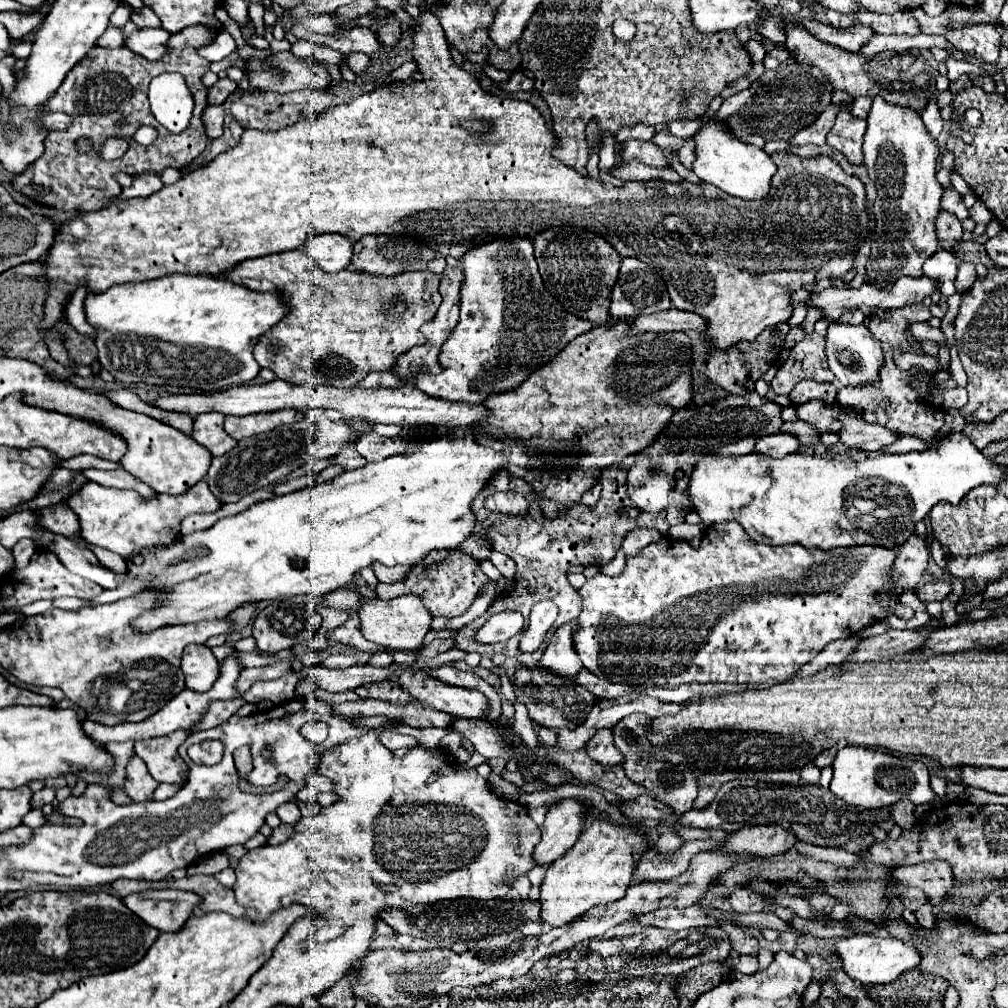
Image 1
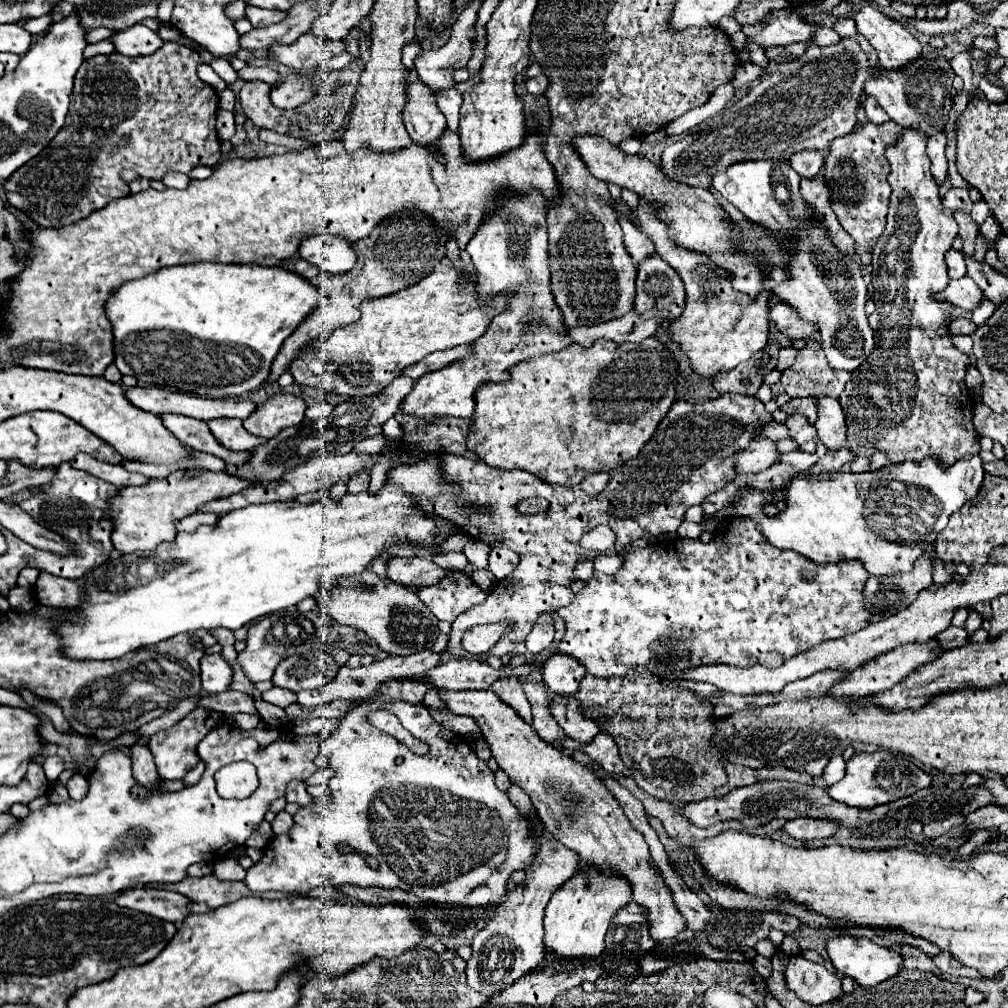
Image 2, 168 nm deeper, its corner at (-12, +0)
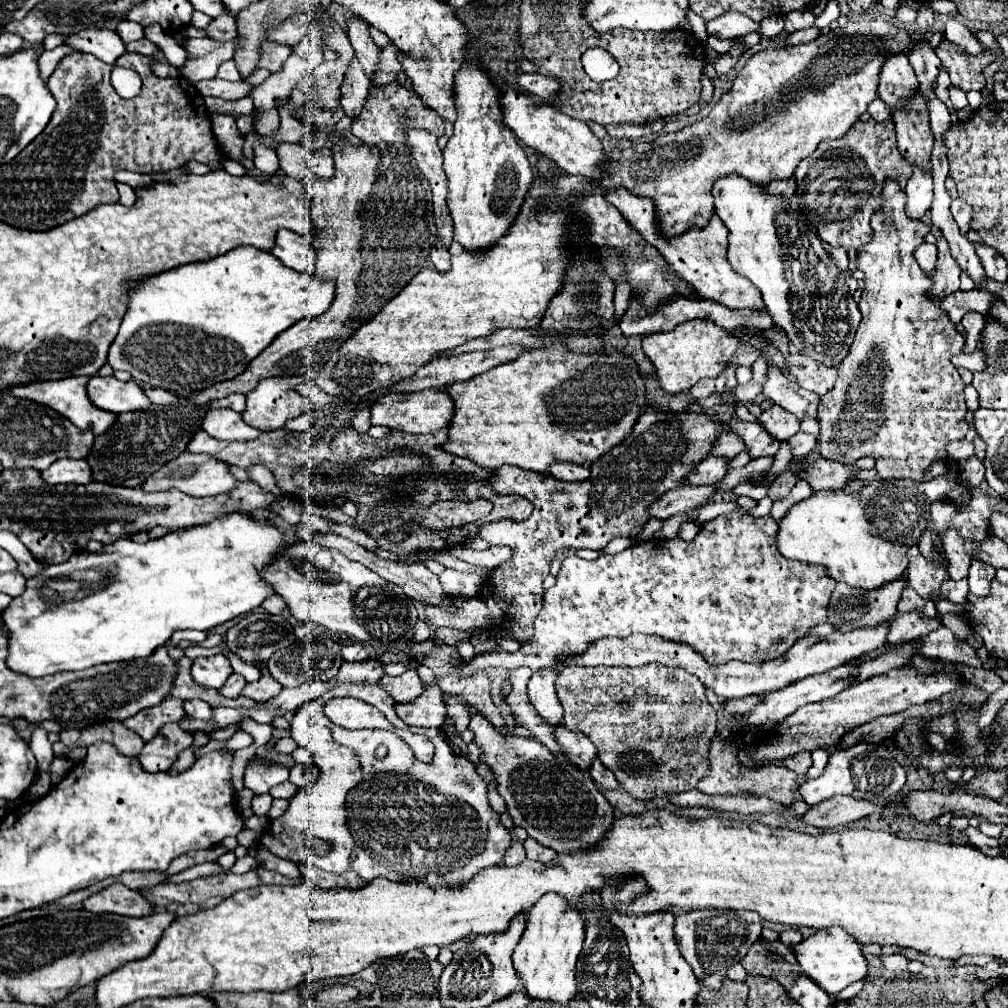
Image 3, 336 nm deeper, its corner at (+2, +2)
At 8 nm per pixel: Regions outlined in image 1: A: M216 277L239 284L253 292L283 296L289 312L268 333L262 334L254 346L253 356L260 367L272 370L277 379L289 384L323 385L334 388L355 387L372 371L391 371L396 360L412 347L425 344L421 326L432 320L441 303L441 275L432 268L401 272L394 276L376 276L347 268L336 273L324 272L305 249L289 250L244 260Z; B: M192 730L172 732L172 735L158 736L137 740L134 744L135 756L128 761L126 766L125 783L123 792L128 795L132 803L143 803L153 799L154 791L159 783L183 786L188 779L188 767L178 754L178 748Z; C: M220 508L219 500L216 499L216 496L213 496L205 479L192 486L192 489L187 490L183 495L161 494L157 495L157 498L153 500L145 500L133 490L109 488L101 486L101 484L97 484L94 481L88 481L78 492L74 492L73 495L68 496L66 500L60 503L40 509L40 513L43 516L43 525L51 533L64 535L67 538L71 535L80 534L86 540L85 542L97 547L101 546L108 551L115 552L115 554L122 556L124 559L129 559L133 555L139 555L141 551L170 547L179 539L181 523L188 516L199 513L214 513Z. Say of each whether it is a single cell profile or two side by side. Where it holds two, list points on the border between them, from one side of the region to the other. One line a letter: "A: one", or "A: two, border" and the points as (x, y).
A: one
B: two, border (135, 756), (137, 755), (141, 759), (148, 773), (158, 783)
C: two, border (66, 500), (67, 507), (76, 516), (78, 521), (78, 533)

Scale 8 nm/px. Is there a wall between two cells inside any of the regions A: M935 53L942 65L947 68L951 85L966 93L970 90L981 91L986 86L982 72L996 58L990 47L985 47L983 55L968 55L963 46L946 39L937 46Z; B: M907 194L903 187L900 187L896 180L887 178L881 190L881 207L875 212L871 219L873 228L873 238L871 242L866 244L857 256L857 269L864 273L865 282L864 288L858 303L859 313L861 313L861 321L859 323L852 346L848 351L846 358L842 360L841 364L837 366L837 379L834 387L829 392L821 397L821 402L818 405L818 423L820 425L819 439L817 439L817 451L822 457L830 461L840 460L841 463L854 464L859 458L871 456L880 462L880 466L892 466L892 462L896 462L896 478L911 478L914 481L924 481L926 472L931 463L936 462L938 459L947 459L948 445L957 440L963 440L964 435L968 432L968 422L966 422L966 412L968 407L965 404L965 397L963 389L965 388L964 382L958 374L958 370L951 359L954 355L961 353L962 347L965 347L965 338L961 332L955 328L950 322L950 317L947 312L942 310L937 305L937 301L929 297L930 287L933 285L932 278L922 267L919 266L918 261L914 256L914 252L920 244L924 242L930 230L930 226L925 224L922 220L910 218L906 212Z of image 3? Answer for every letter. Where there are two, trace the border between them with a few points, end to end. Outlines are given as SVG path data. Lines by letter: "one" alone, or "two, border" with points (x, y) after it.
A: one
B: one

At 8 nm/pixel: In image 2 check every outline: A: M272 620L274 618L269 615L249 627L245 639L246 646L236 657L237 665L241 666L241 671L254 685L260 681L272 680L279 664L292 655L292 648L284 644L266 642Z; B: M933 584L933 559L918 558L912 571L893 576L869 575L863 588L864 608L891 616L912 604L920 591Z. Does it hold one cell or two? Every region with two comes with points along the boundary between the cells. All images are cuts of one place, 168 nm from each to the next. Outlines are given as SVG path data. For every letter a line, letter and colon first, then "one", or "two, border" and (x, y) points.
A: one
B: one

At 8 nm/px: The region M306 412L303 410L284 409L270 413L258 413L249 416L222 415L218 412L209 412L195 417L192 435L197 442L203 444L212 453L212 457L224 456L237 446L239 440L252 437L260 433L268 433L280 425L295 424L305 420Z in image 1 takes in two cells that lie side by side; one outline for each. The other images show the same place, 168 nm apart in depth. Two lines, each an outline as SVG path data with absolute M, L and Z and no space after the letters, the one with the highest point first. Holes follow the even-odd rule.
M284 409L270 413L258 413L249 416L225 415L224 430L234 440L243 440L260 433L268 433L280 425L295 424L305 420L303 410Z
M218 412L200 414L194 419L191 436L208 448L212 457L224 456L238 444L238 441L224 430L224 422L225 415Z

